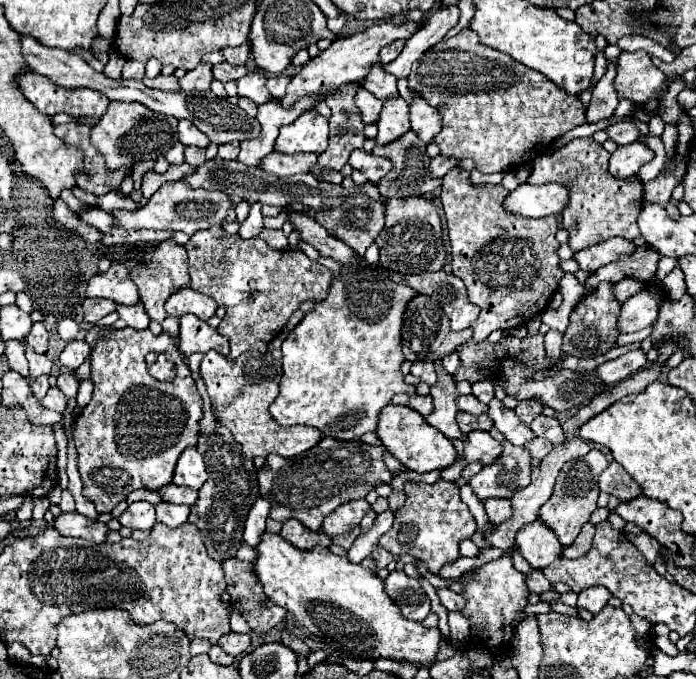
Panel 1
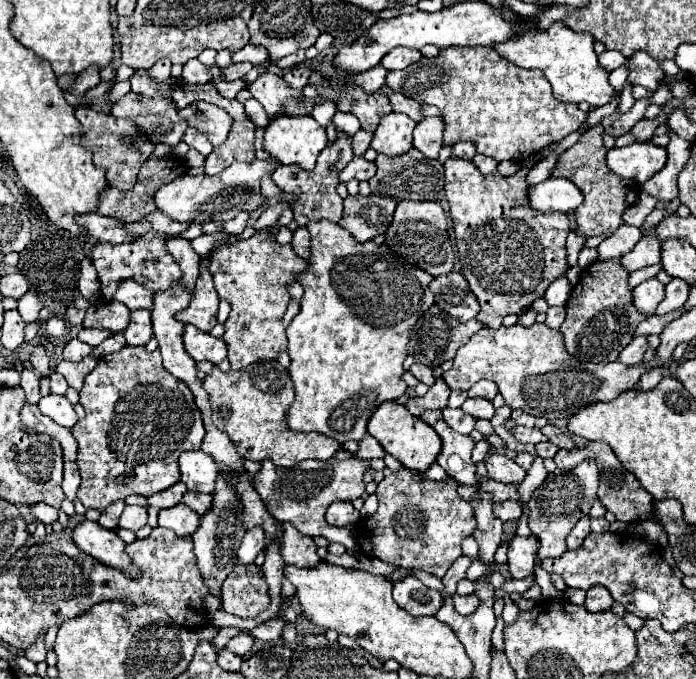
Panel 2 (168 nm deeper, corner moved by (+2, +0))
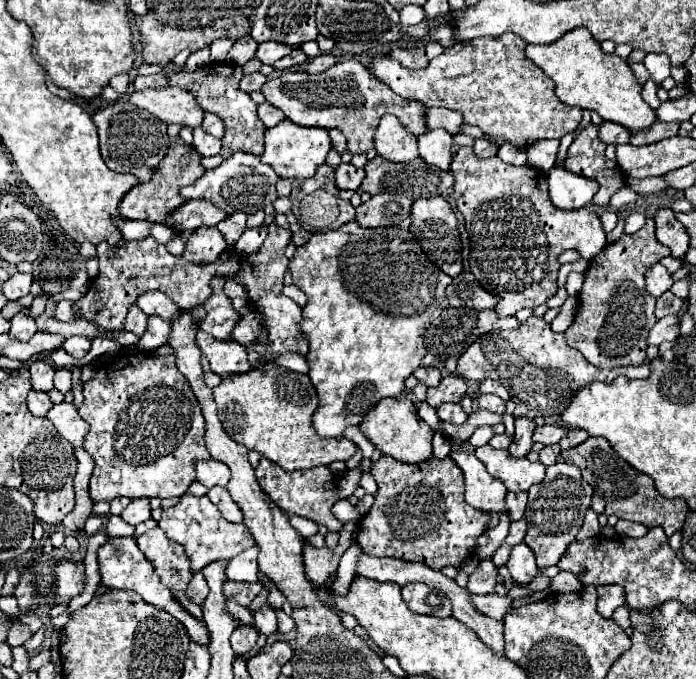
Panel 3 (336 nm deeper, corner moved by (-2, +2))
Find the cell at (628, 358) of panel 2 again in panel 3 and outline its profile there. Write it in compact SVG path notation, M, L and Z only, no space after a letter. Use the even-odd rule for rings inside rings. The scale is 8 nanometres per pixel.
M666 316L662 320L658 320L652 330L650 330L650 336L648 336L648 344L660 344L664 340L670 340L674 342L676 338L680 336L680 324L678 324L678 318L676 316Z

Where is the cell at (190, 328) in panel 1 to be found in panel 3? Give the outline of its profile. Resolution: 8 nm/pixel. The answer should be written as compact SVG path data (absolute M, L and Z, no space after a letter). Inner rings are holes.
M198 330L196 334L196 344L202 350L202 354L210 362L210 370L220 376L228 374L240 374L248 372L252 366L248 362L246 348L240 346L238 342L224 342L216 340L210 334L204 334L204 330Z

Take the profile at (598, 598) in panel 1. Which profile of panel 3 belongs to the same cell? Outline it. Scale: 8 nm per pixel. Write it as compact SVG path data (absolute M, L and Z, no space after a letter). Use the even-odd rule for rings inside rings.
M610 584L610 586L598 586L598 612L604 618L612 618L614 610L624 606L624 588Z

